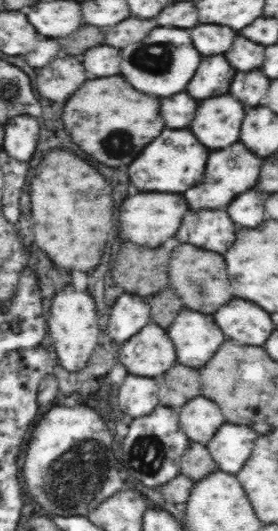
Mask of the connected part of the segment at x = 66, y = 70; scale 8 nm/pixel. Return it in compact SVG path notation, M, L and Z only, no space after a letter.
M65 56L65 58L55 58L51 64L37 70L33 84L41 96L57 102L57 100L69 100L71 94L85 80L87 72L83 70L83 64L73 56Z

